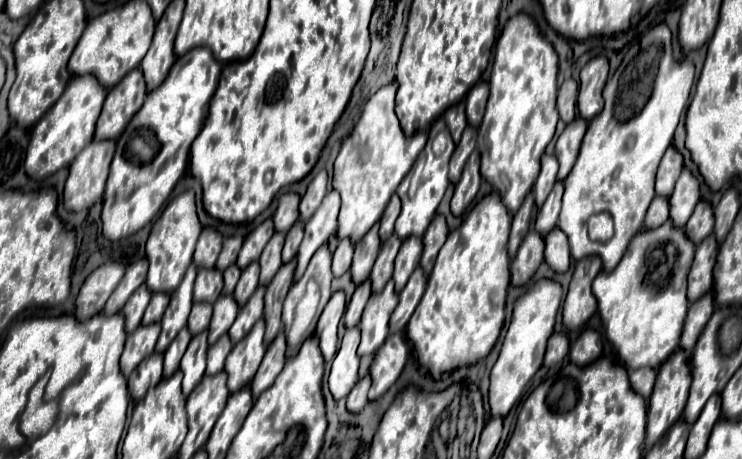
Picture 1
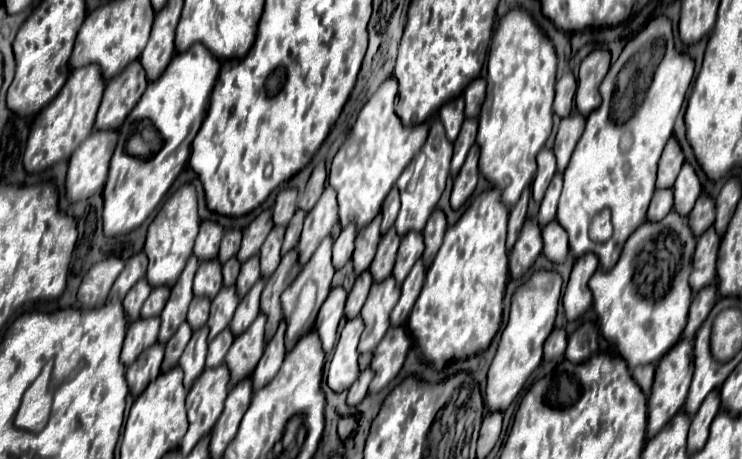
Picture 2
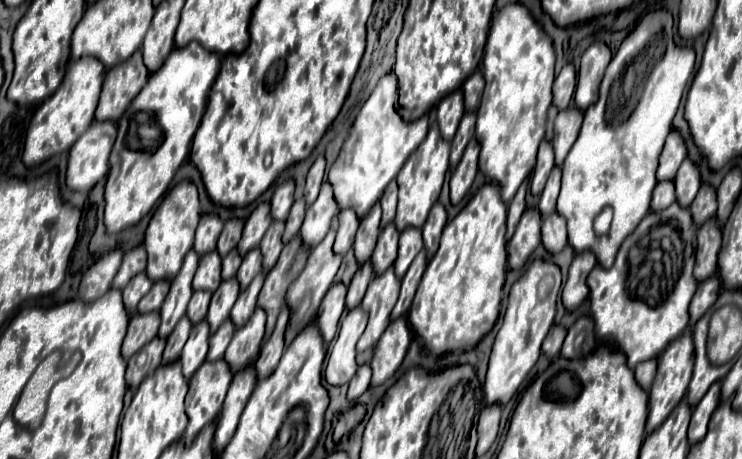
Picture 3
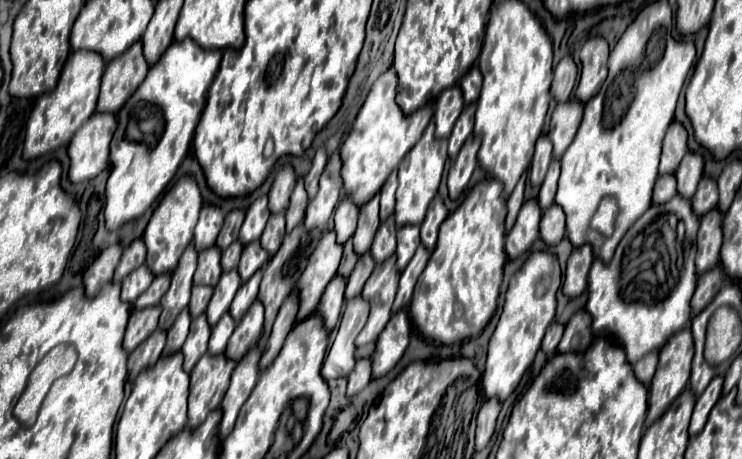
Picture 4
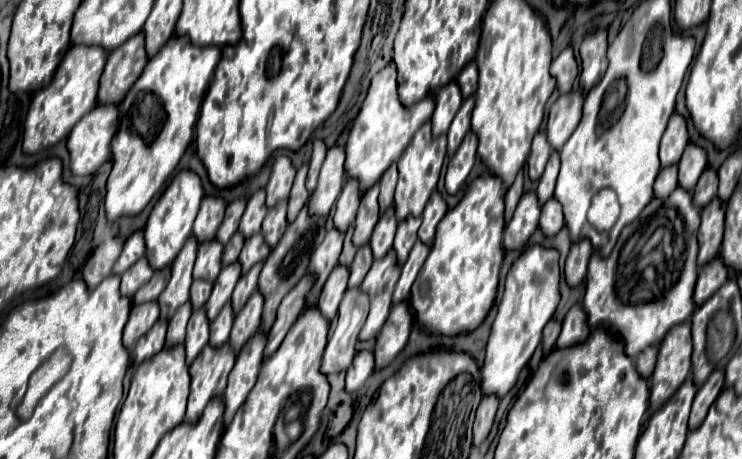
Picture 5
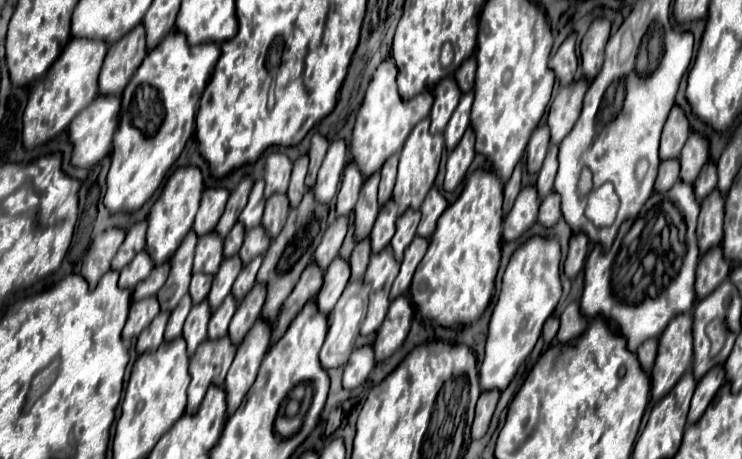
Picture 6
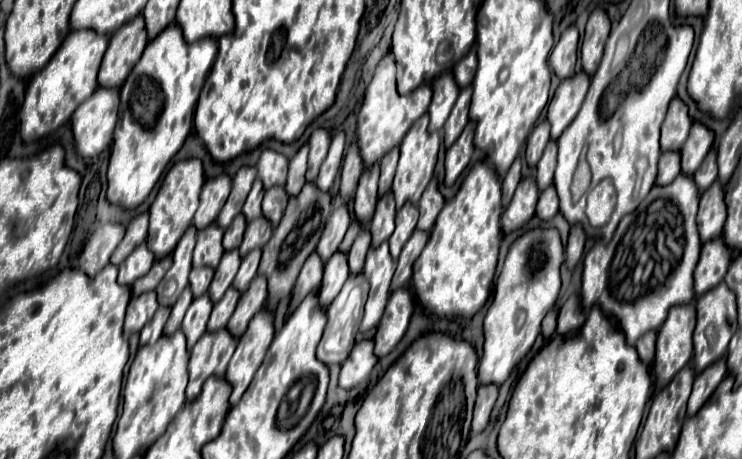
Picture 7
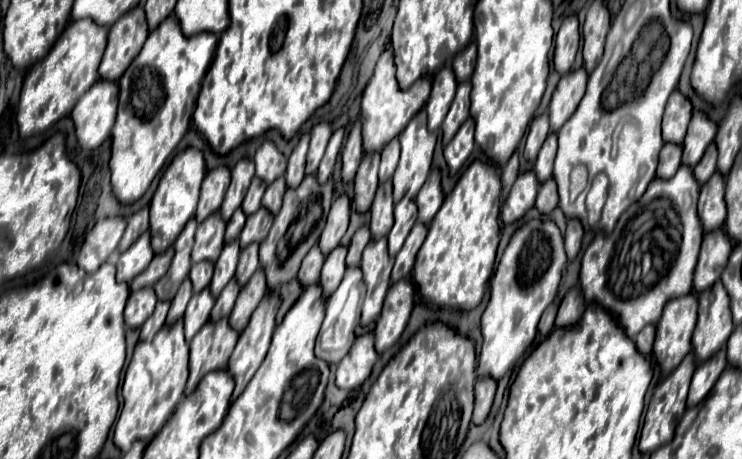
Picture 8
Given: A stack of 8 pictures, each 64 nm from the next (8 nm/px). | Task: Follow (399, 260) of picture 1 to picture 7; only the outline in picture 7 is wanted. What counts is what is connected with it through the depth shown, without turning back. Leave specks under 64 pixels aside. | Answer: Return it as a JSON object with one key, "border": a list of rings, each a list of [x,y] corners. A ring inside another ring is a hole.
{"border":[[[404,204],[404,208],[400,208],[396,214],[396,230],[388,240],[394,260],[398,260],[402,246],[408,242],[408,238],[416,230],[416,222],[418,222],[418,208],[414,208],[412,204]]]}

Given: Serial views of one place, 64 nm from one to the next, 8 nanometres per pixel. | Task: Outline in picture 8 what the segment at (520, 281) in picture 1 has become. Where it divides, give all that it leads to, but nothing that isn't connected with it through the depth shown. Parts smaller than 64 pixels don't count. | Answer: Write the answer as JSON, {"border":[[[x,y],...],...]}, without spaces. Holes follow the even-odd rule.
{"border":[[[526,172],[526,174],[518,176],[508,200],[502,206],[502,222],[504,224],[514,224],[534,206],[538,186],[540,186],[540,182],[536,180],[534,172]]]}

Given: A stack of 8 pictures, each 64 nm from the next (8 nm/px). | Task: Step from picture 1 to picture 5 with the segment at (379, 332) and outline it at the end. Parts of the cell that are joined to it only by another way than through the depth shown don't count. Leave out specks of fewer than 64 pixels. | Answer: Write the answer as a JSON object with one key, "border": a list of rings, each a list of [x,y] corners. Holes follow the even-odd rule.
{"border":[[[388,252],[384,260],[374,260],[370,272],[366,274],[360,290],[370,296],[370,314],[360,332],[360,340],[374,338],[388,318],[392,306],[392,292],[400,278],[400,266],[396,262],[396,252]]]}

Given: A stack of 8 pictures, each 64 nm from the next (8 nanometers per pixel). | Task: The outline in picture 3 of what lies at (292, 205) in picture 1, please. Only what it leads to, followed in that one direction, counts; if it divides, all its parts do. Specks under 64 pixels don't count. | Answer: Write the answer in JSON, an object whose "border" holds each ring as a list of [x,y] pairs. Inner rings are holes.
{"border":[[[288,180],[280,186],[276,186],[276,190],[274,190],[274,196],[272,196],[272,202],[270,202],[272,218],[284,222],[290,214],[292,204],[294,204],[294,182]]]}

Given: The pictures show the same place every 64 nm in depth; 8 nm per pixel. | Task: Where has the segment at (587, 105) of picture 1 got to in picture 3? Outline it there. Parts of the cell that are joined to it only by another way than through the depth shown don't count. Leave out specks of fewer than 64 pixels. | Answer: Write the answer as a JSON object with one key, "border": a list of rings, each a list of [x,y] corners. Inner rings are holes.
{"border":[[[604,42],[592,44],[582,54],[582,62],[578,70],[578,86],[574,96],[574,104],[578,110],[584,112],[588,106],[592,106],[598,100],[598,86],[610,60],[612,60],[610,48]]]}

